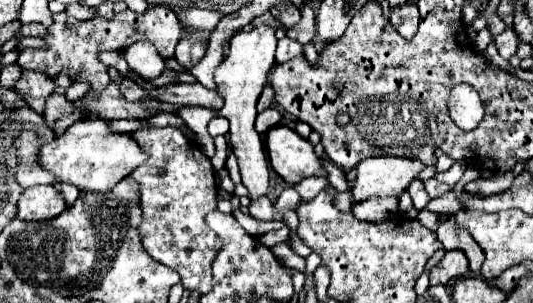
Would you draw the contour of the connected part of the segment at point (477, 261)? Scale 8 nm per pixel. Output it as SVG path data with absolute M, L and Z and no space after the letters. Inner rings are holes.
M453 214L447 215L447 220L440 223L436 231L437 239L444 246L445 251L454 249L461 249L467 259L469 259L469 269L473 273L477 273L485 261L485 253L483 249L473 241L473 237L469 235L467 229L459 229L455 227L455 220Z

